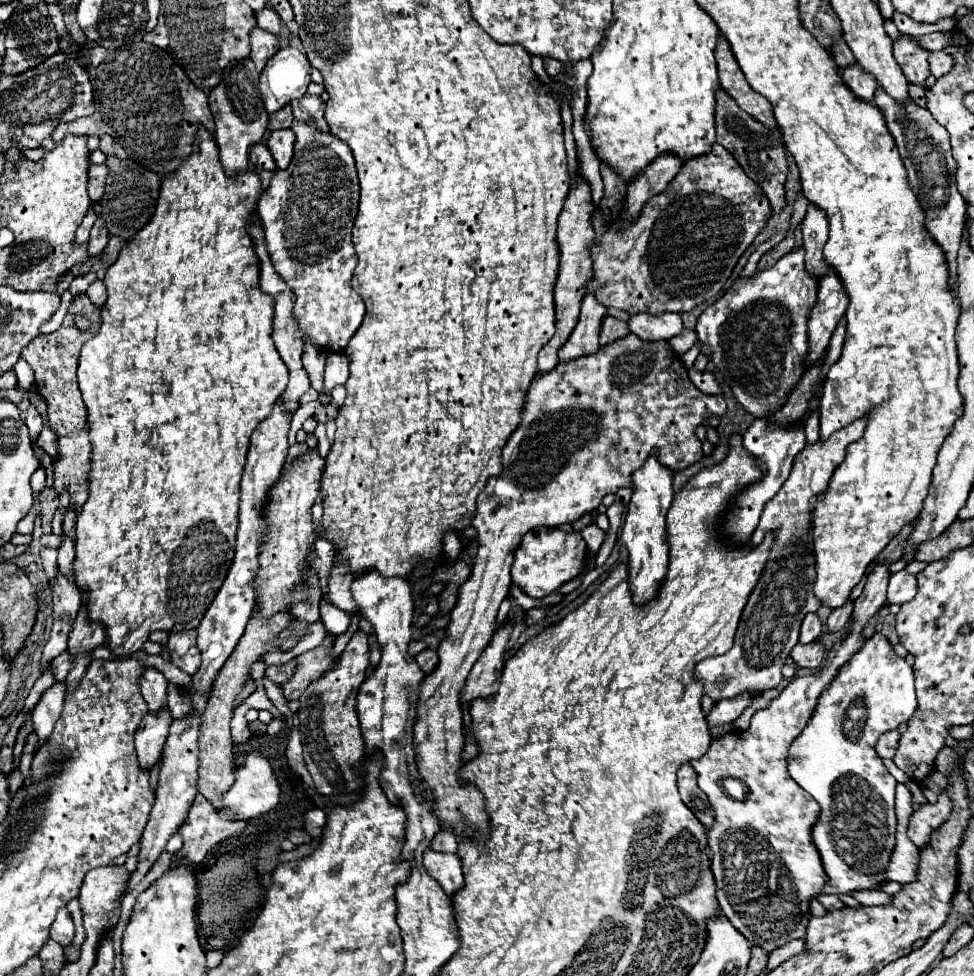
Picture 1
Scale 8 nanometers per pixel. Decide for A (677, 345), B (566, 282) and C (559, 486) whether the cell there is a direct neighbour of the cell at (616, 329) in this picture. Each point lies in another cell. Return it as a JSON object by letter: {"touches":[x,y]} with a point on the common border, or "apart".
{"A":"apart","B":"apart","C":{"touches":[616,340]}}

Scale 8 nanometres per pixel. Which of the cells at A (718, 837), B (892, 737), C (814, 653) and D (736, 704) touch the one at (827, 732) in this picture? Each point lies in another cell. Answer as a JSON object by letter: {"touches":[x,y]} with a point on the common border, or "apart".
{"A":{"touches":[801,786]},"B":{"touches":[876,742]},"C":"apart","D":"apart"}

